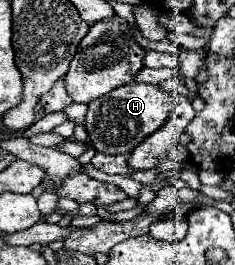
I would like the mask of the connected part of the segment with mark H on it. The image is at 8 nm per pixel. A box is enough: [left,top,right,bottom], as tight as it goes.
[85,82,173,154]

